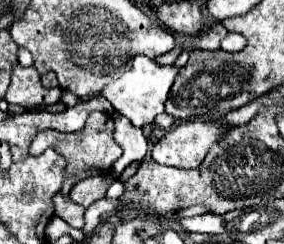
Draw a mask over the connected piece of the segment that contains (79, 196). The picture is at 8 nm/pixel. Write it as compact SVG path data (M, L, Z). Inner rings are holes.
M94 176L94 178L84 178L82 182L76 182L70 190L70 198L76 204L82 204L88 208L94 200L106 196L106 188L110 186L114 178L112 176Z

